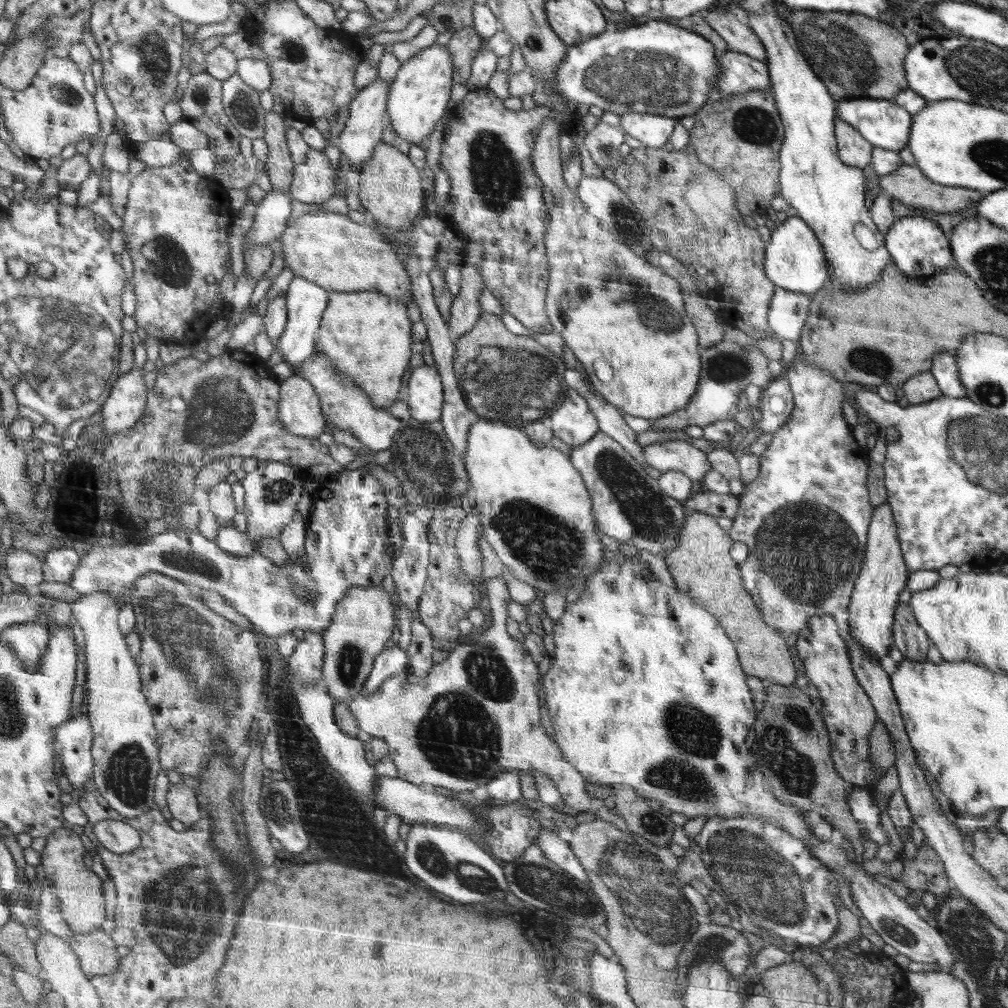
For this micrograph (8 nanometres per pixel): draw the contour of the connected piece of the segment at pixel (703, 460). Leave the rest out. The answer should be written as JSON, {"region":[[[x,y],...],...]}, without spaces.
{"region":[[[686,441],[656,442],[642,448],[644,463],[661,473],[671,470],[686,474],[692,482],[702,482],[712,469],[703,450]]]}

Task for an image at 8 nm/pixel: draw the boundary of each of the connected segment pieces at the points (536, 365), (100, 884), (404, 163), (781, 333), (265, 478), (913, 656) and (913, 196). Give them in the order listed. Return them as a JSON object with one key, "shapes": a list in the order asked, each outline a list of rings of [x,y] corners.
{"shapes":[[[[482,312],[474,327],[456,339],[453,371],[459,380],[466,404],[478,418],[524,428],[527,423],[546,421],[564,400],[564,378],[560,378],[560,370],[556,370],[552,358],[554,354],[537,342],[536,338],[512,334],[498,315]]],[[[65,827],[56,830],[55,834],[48,838],[46,848],[41,854],[48,876],[56,880],[56,886],[60,888],[62,912],[73,930],[76,933],[88,934],[102,928],[108,912],[104,896],[104,880],[90,869],[86,846],[80,834]]],[[[380,142],[374,153],[359,171],[359,197],[366,214],[394,232],[406,232],[412,220],[422,213],[424,194],[415,163],[408,155],[401,154],[395,147]]],[[[776,287],[768,308],[768,326],[780,339],[798,342],[810,313],[812,297]]],[[[259,461],[256,470],[246,473],[242,485],[245,490],[246,534],[257,549],[258,541],[262,537],[280,538],[280,531],[284,529],[284,525],[294,521],[296,502],[300,498],[302,484],[296,480],[292,466],[286,466],[283,462]]],[[[902,602],[896,608],[894,645],[901,651],[904,659],[914,661],[928,660],[928,635],[917,624],[909,602]]],[[[900,165],[900,168],[894,170],[888,175],[879,177],[880,186],[883,193],[889,197],[896,198],[908,206],[924,206],[924,208],[932,208],[940,213],[954,213],[958,210],[964,210],[976,206],[976,203],[982,199],[983,193],[977,190],[967,189],[964,187],[951,187],[936,184],[923,173],[920,168],[915,165]]]]}

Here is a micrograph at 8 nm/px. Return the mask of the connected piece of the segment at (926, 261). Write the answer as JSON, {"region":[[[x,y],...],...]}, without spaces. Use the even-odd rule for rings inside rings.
{"region":[[[922,216],[903,217],[888,229],[884,246],[891,254],[891,260],[900,270],[908,274],[942,274],[952,269],[952,248],[946,234],[930,220]],[[950,264],[950,266],[948,266]]]}

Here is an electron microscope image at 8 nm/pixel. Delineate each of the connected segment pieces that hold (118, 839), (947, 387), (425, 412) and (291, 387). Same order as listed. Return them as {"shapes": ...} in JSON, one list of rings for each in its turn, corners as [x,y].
{"shapes":[[[[103,819],[95,825],[95,834],[101,843],[118,854],[132,852],[143,843],[141,832],[122,820]]],[[[940,354],[940,358],[933,360],[933,368],[930,373],[935,375],[943,395],[952,398],[966,397],[962,379],[960,379],[959,364],[956,364],[954,356]]],[[[422,365],[412,370],[408,383],[408,408],[411,418],[420,422],[440,421],[443,414],[442,376],[436,367]]],[[[298,374],[280,385],[280,422],[296,436],[318,437],[325,432],[320,398],[314,386]]]]}

